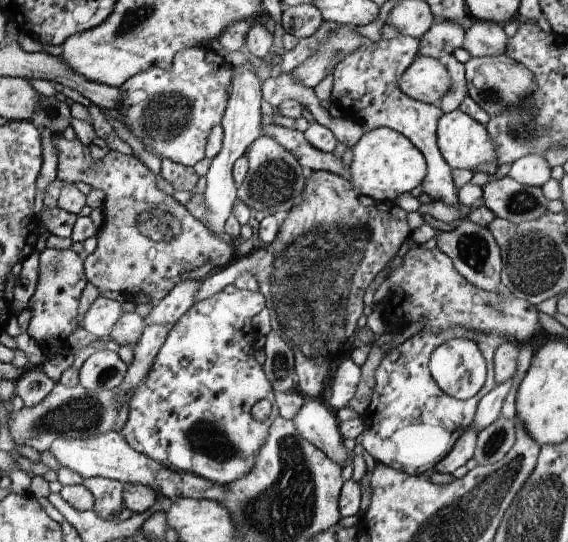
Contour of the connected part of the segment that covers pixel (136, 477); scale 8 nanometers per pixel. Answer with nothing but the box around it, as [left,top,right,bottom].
[48,430,224,502]

